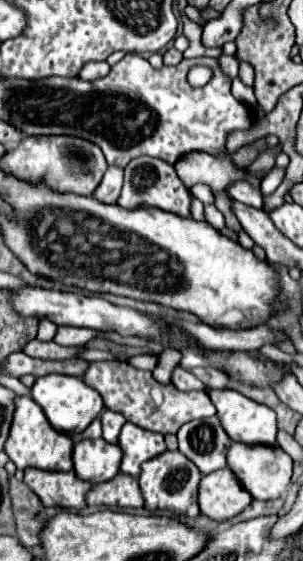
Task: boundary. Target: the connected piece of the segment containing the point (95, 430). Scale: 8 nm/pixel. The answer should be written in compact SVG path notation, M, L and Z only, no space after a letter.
M96 417L94 421L92 421L92 425L86 429L86 431L82 431L76 439L80 441L80 439L98 439L98 437L102 437L102 429L100 429L100 417Z

